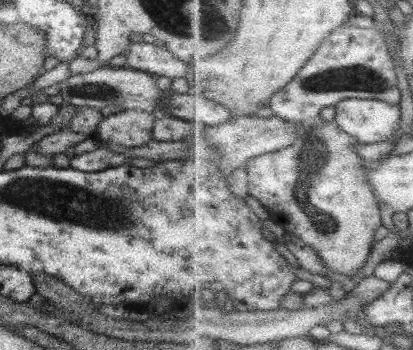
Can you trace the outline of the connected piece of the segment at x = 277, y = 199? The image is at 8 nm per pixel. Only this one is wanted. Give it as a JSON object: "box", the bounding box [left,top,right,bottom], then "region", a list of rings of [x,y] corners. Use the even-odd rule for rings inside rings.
{"box":[247,118,384,281],"region":[[[320,118],[310,122],[308,133],[304,133],[294,145],[250,159],[247,164],[250,193],[263,203],[272,218],[286,231],[299,236],[314,248],[328,268],[361,281],[360,273],[370,261],[378,242],[376,233],[384,225],[380,197],[367,175],[366,160],[360,155],[362,141],[344,131],[337,121]]]}

